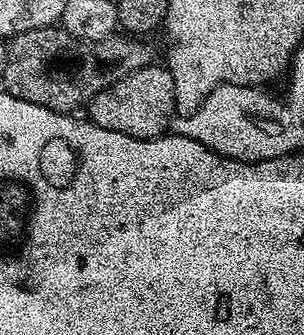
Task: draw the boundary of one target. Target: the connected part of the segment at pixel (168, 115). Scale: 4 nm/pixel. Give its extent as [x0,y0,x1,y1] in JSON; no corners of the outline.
[85,64,177,141]

